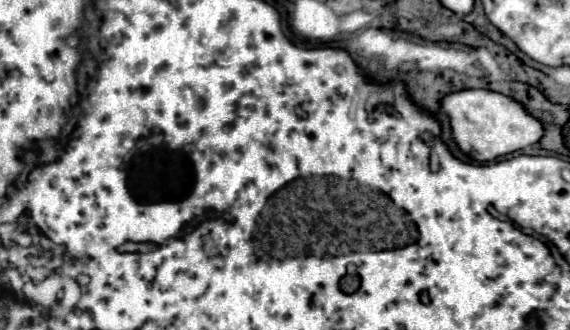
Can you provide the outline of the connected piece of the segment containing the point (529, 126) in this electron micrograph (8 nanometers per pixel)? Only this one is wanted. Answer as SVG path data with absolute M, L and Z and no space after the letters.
M460 90L448 94L442 102L450 116L450 126L456 144L476 162L490 162L498 156L512 154L542 140L544 124L526 112L526 108L510 96L492 90Z

